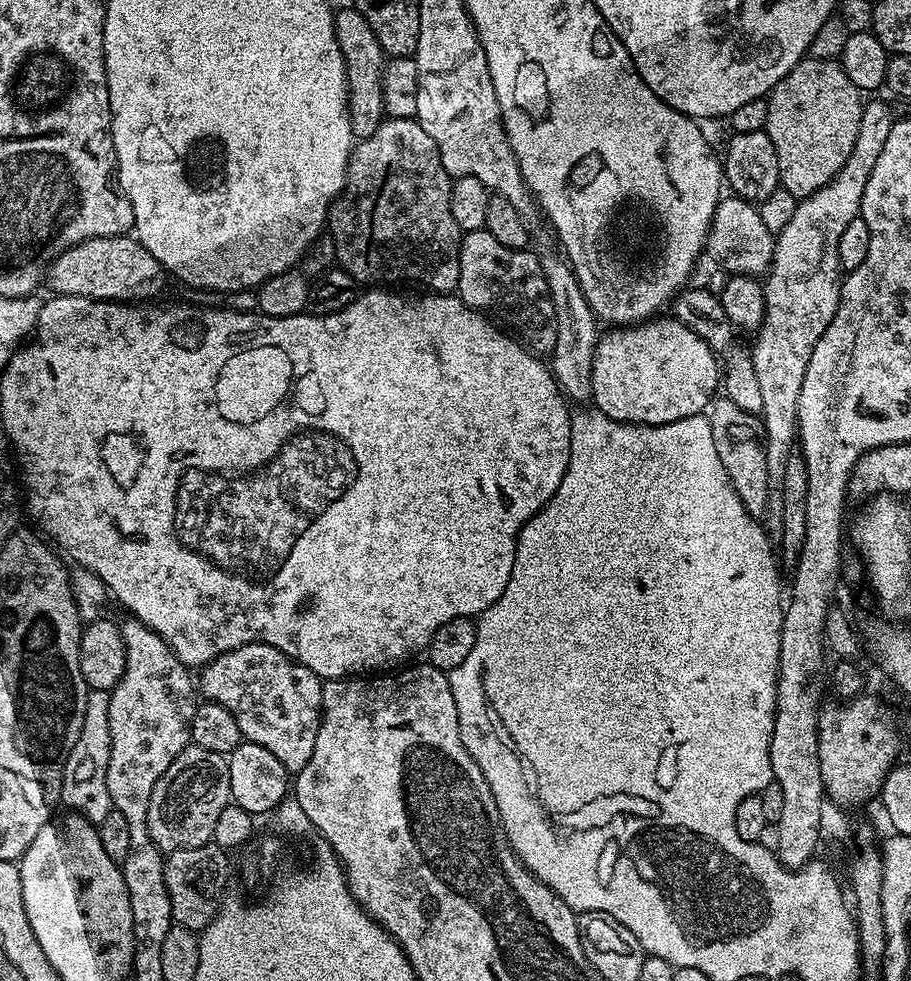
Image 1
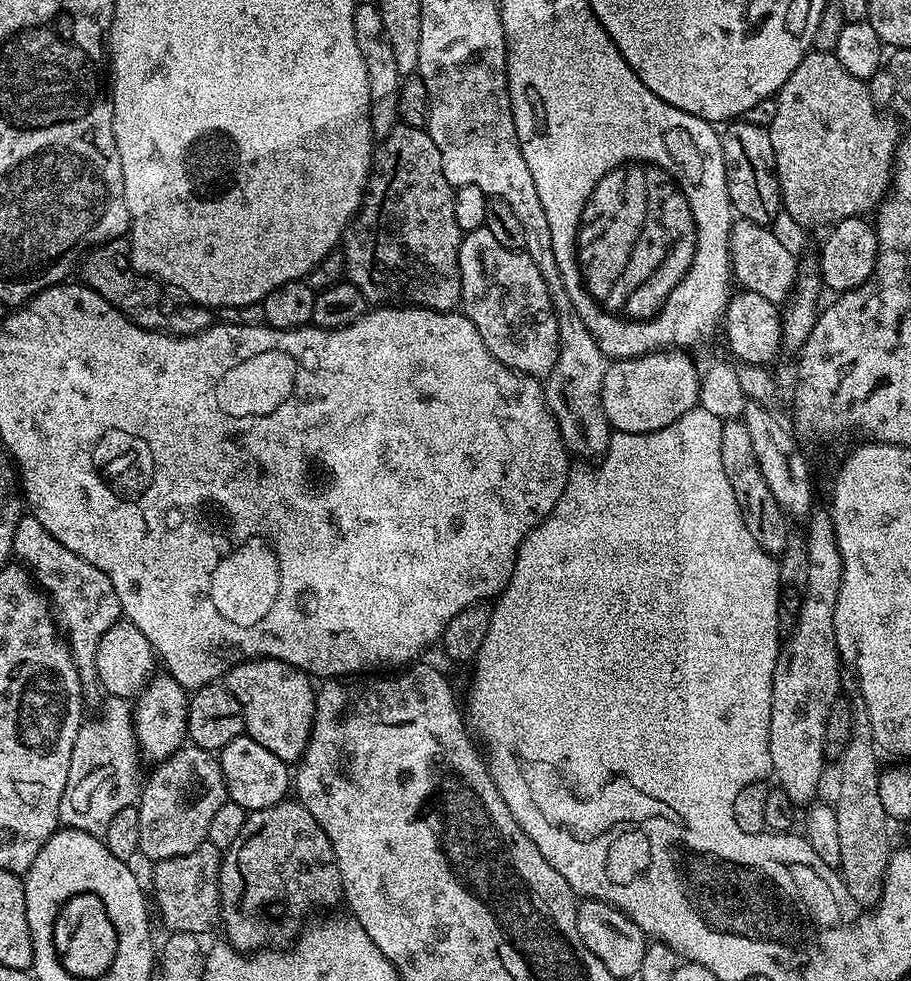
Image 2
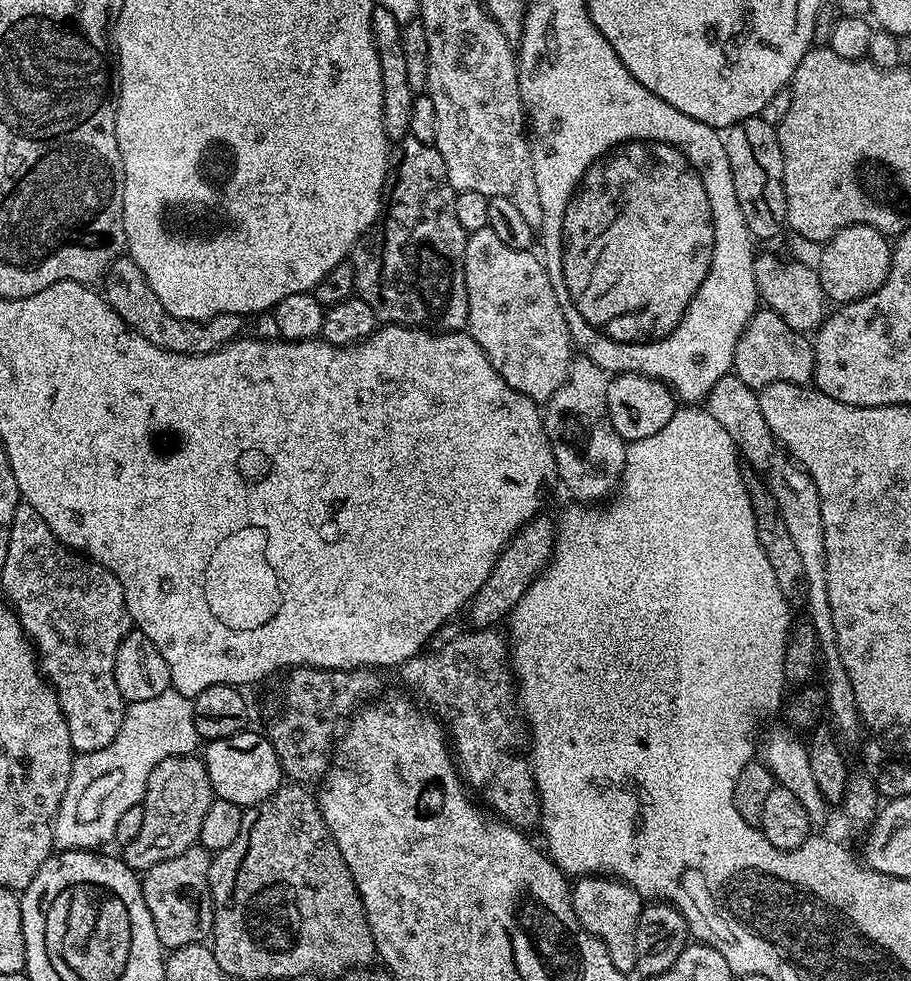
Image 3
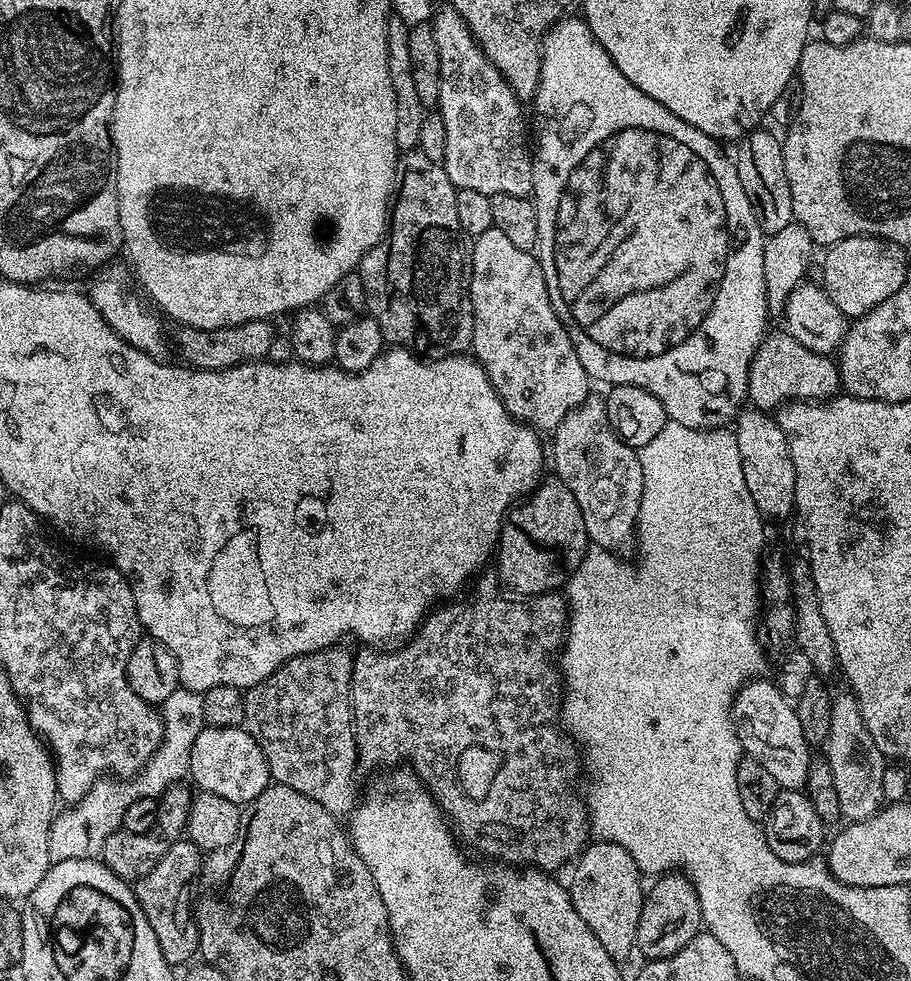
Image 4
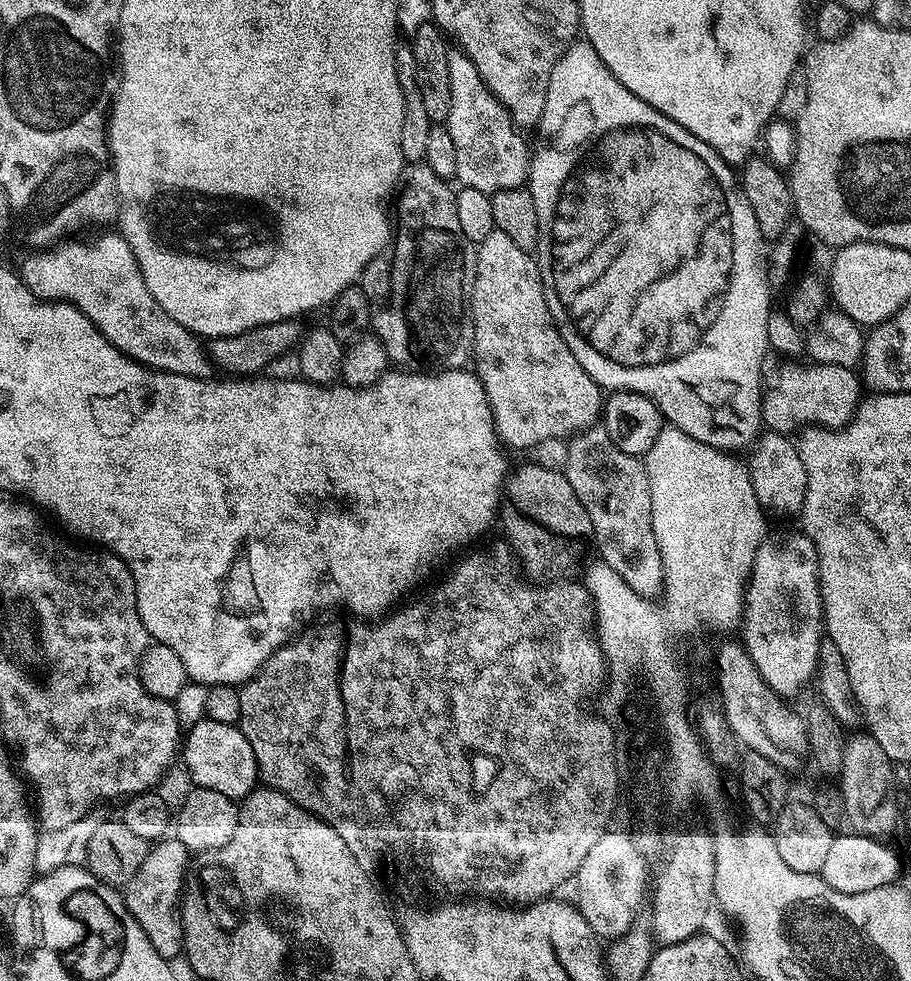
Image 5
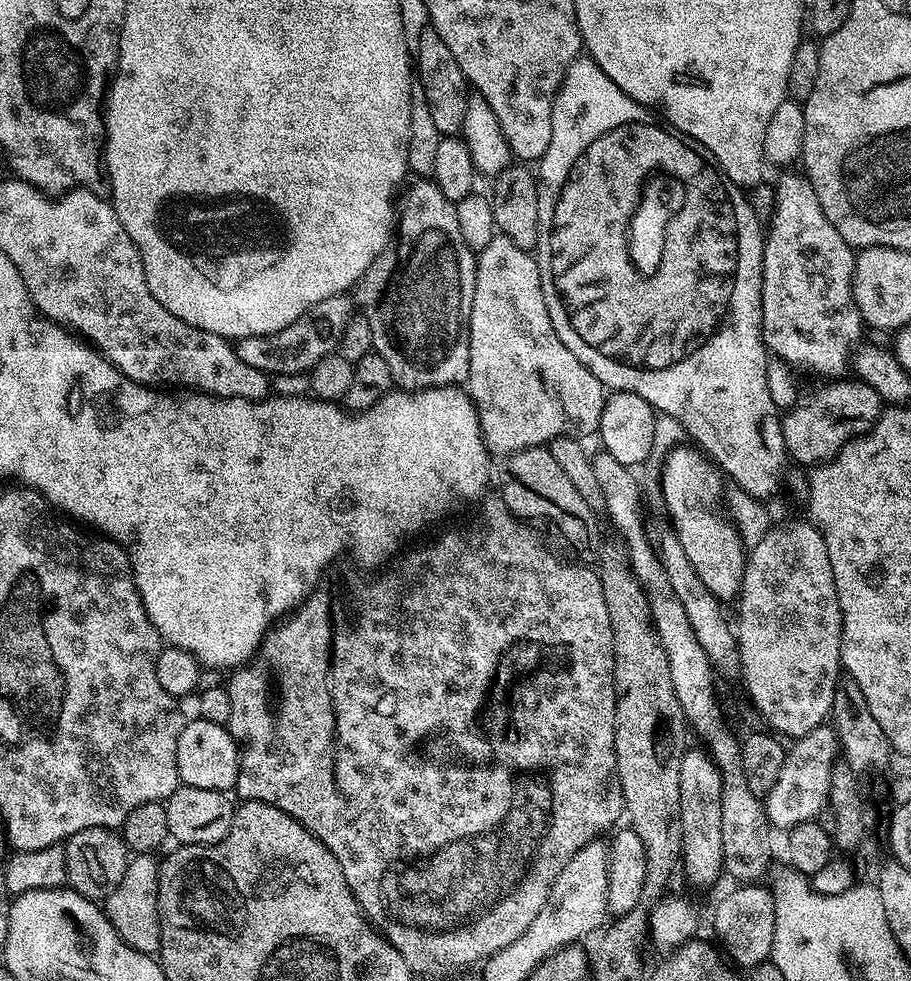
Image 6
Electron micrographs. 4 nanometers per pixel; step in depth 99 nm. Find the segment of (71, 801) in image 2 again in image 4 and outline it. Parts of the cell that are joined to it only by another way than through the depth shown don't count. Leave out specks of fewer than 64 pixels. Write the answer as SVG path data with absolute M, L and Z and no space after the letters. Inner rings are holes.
M183 686L174 690L170 698L166 698L159 709L161 720L164 721L164 737L156 748L156 753L144 763L144 767L131 778L101 778L86 790L81 800L74 806L68 806L64 813L53 819L48 826L50 842L50 858L53 862L67 860L91 860L99 857L105 844L111 841L114 833L121 831L126 814L126 806L138 798L155 796L157 798L173 785L188 776L190 766L190 750L194 748L194 738L205 728L202 714L202 695L192 692Z

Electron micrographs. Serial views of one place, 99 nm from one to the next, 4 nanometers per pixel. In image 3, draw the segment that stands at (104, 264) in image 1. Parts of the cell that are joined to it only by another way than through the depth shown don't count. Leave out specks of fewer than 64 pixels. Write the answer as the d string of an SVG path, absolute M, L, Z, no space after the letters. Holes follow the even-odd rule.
M127 254L119 256L108 267L108 273L104 275L102 281L102 295L133 332L142 334L142 338L146 338L154 346L174 354L187 356L210 354L214 350L224 348L231 340L237 339L243 333L240 331L246 324L245 317L238 314L218 314L209 320L174 318L174 314L167 312L162 302L158 302L158 294L150 290L150 282L146 282L142 270L138 270L132 257Z

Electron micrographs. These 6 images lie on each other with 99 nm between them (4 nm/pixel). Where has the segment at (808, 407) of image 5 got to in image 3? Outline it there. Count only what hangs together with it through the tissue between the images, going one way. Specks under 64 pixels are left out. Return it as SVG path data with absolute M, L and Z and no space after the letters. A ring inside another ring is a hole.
M764 306L750 318L734 350L732 372L746 386L759 390L774 382L808 384L814 374L814 344L803 332L795 332L771 308Z

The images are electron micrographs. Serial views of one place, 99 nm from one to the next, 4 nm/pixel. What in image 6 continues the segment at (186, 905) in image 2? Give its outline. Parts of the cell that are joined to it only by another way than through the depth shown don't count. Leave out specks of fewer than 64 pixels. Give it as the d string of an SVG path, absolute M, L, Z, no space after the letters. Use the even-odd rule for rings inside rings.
M136 854L128 861L122 882L103 901L108 921L134 950L156 954L160 951L160 864L152 854Z

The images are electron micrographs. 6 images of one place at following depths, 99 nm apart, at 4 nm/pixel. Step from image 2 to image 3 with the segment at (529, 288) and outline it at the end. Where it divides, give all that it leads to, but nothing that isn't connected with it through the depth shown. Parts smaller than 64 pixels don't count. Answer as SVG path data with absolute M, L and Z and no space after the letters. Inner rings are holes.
M488 227L468 233L464 281L468 299L467 333L482 346L490 366L515 392L547 402L566 382L574 345L562 306L550 286L544 261L535 251L514 250Z

